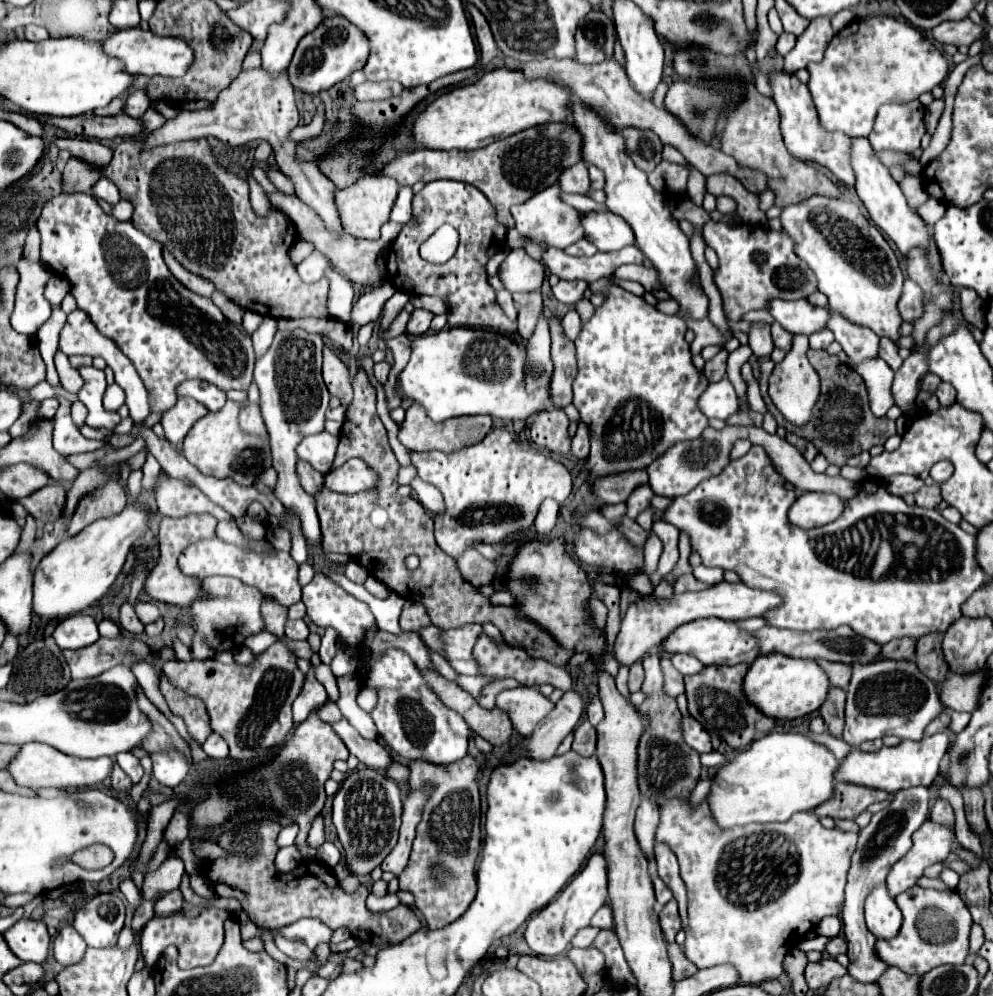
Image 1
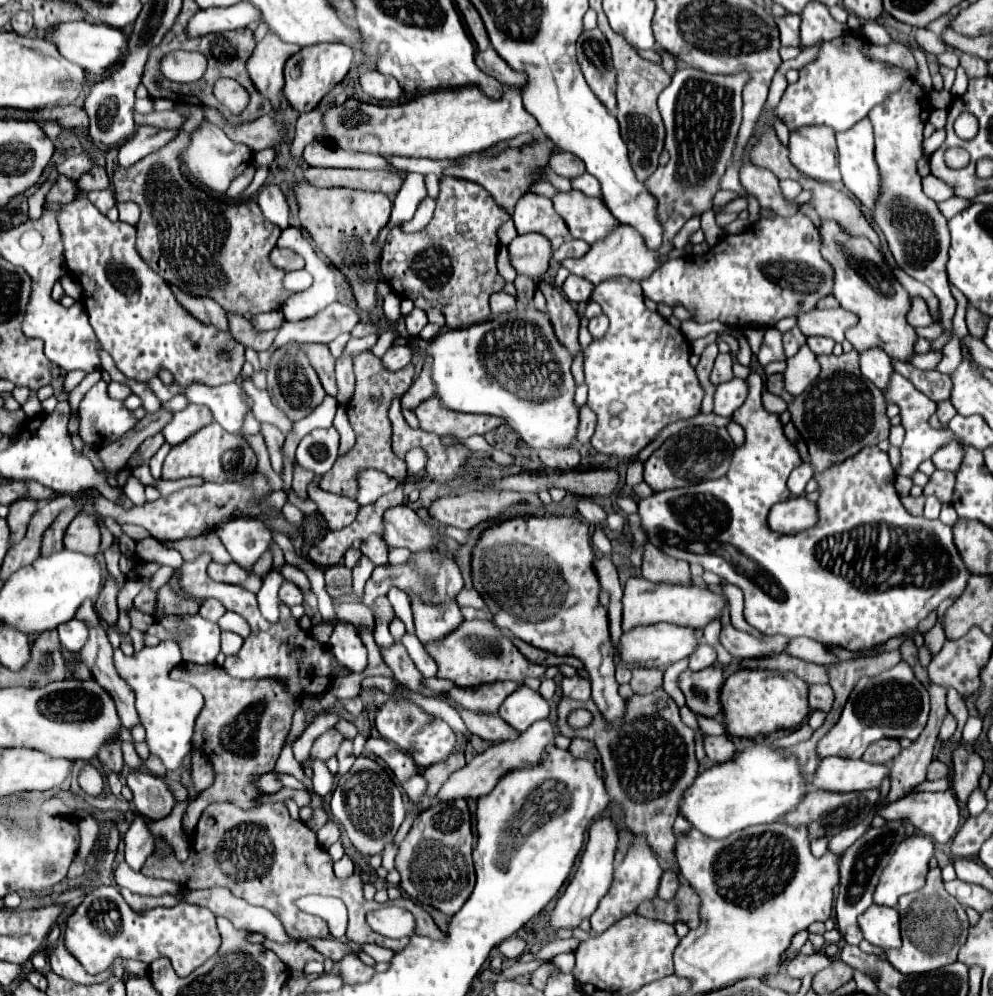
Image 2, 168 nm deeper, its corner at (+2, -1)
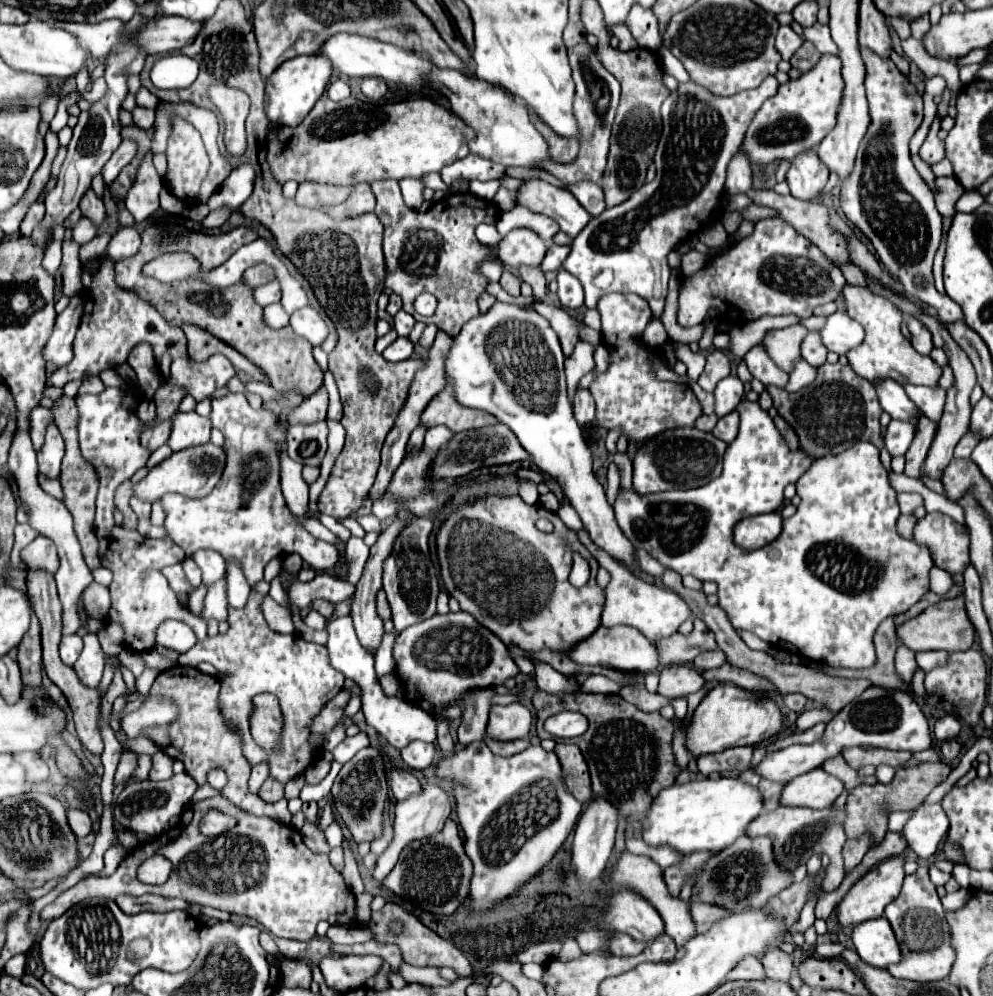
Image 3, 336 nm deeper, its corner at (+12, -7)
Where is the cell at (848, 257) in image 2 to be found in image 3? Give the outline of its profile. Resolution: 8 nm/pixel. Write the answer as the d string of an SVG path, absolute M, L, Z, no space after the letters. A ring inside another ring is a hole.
M848 283L842 289L842 297L844 297L846 313L854 321L858 321L866 331L866 339L862 341L862 345L846 353L848 363L858 375L868 379L870 383L876 379L890 377L900 385L904 383L930 385L930 387L938 385L938 379L942 375L940 365L936 365L930 357L922 357L918 351L914 351L912 343L900 333L900 323L904 317L902 317L902 311L890 299L886 299L884 295L872 293L870 287L848 285Z

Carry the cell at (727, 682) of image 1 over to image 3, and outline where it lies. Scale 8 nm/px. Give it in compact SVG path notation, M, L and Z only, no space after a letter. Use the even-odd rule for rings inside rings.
M672 665L660 671L658 693L668 699L678 699L696 693L698 689L702 689L702 685L704 685L704 677L700 671L686 665Z

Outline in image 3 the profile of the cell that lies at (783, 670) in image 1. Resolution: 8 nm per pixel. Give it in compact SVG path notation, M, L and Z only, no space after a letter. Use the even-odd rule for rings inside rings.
M730 683L714 687L694 711L694 719L686 733L686 747L692 755L700 757L706 753L720 753L730 747L760 745L780 733L784 715L774 699L758 693L750 693Z

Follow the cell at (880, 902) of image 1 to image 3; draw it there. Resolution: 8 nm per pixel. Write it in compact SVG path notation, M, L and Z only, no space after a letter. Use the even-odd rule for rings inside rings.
M886 917L870 919L852 927L852 943L860 959L872 967L886 969L888 965L900 961L898 941Z

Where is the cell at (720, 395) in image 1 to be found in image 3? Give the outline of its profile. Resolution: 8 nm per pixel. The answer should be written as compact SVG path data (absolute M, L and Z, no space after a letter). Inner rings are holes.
M730 375L730 377L724 377L716 389L714 389L714 397L716 397L716 415L718 417L724 417L728 413L732 413L736 409L736 405L742 401L742 395L744 395L744 385L738 377Z

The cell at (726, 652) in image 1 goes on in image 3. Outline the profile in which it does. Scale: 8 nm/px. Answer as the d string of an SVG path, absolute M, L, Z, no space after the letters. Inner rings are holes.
M598 627L596 633L592 633L588 639L580 641L574 649L572 655L568 655L580 665L602 665L608 669L624 671L624 673L650 673L660 667L660 655L658 647L654 641L650 641L646 635L642 635L636 627Z

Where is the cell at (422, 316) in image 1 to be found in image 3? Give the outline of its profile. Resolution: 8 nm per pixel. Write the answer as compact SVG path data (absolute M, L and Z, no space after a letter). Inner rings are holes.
M398 311L396 315L394 315L394 329L396 329L396 333L400 335L400 337L406 337L410 331L412 331L412 327L414 327L414 317L410 315L410 313L406 313L406 311Z

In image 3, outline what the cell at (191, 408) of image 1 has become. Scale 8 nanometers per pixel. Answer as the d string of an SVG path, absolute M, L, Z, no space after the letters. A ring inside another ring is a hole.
M196 411L176 413L172 419L172 431L168 437L168 447L180 451L192 445L202 445L210 439L210 419L200 417Z

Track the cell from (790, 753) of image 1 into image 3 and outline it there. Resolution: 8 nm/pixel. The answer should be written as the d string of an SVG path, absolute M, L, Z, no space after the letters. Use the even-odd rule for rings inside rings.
M734 777L672 785L660 791L652 803L642 825L642 837L648 845L670 845L684 855L690 851L720 851L746 833L748 823L762 813L762 805L760 789Z

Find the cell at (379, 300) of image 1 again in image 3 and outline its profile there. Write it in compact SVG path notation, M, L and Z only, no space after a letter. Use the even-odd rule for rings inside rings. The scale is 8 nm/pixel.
M304 307L304 309L294 311L290 315L290 327L294 329L296 335L304 337L312 345L322 345L324 339L328 337L326 317L312 307Z

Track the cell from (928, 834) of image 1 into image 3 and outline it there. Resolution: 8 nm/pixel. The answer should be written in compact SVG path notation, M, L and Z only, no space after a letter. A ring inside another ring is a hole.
M894 855L894 857L886 859L886 861L882 861L874 871L868 871L860 881L854 883L854 887L838 903L836 919L842 925L856 925L856 923L862 923L866 919L882 917L884 907L888 903L892 903L892 899L896 899L896 895L900 893L900 887L902 887L902 881L904 881L904 863L906 863L904 855Z

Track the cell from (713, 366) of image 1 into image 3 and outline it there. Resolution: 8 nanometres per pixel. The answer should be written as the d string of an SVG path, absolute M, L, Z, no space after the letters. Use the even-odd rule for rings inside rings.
M710 351L708 357L706 357L706 367L704 367L704 373L700 375L698 379L698 385L706 391L706 393L712 393L716 383L724 377L730 375L730 359L726 353L722 351Z

